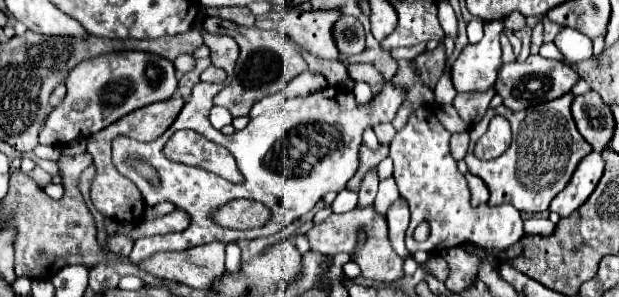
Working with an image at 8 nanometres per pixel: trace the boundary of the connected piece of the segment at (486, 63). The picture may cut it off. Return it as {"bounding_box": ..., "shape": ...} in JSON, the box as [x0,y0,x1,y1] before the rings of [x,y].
{"bounding_box":[452,21,504,93],"shape":[[[504,21],[484,23],[484,37],[476,45],[466,45],[460,57],[452,65],[452,83],[458,93],[484,93],[494,81],[498,67],[502,65],[500,55],[500,33]]]}

